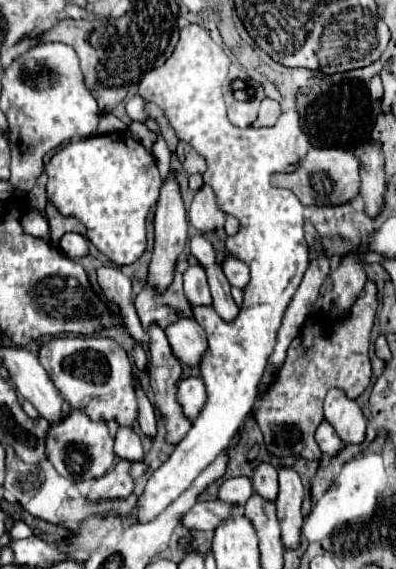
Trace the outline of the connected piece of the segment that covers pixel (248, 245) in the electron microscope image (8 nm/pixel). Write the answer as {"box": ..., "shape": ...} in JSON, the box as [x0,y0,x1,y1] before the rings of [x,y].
{"box":[137,23,311,521],"shape":[[[191,23],[183,29],[179,29],[179,41],[173,51],[173,55],[157,69],[145,72],[139,81],[139,95],[145,101],[153,101],[159,105],[171,127],[175,129],[175,135],[179,141],[187,141],[193,145],[197,153],[201,153],[207,159],[207,171],[203,173],[203,181],[213,187],[219,207],[235,215],[241,221],[239,233],[227,239],[227,251],[229,255],[245,261],[251,269],[251,281],[247,289],[243,289],[243,303],[239,309],[239,315],[233,321],[223,321],[217,315],[215,307],[191,305],[193,317],[204,328],[207,334],[207,351],[201,359],[201,377],[207,385],[207,403],[199,417],[193,421],[191,431],[183,437],[183,441],[175,447],[171,457],[149,477],[149,483],[145,487],[145,493],[139,497],[137,503],[137,519],[139,521],[151,521],[155,519],[167,505],[171,505],[181,493],[185,493],[191,487],[191,481],[207,467],[215,457],[227,449],[233,435],[237,433],[239,425],[249,415],[257,393],[259,393],[259,381],[263,379],[263,373],[267,369],[267,361],[275,347],[275,337],[281,325],[281,319],[285,315],[285,309],[297,291],[301,277],[309,265],[309,247],[303,237],[303,205],[301,201],[289,191],[279,189],[271,185],[271,173],[277,171],[293,171],[295,163],[303,159],[303,155],[309,151],[311,143],[307,141],[307,135],[303,133],[299,125],[299,113],[297,109],[287,109],[277,119],[275,127],[263,127],[263,129],[239,129],[229,123],[225,113],[225,101],[223,101],[223,81],[227,77],[231,61],[225,55],[225,51],[209,37],[205,29]]]}

